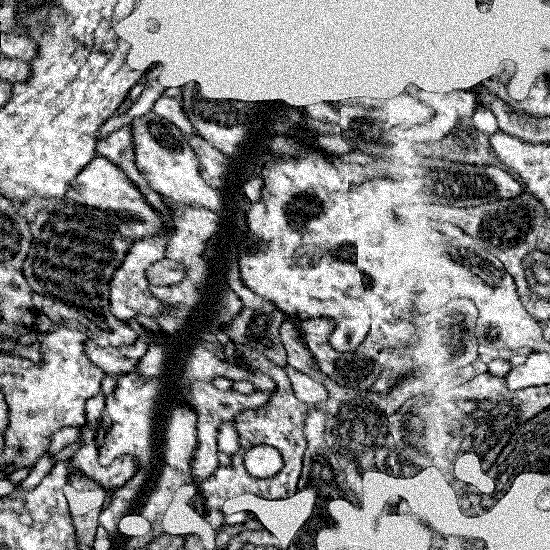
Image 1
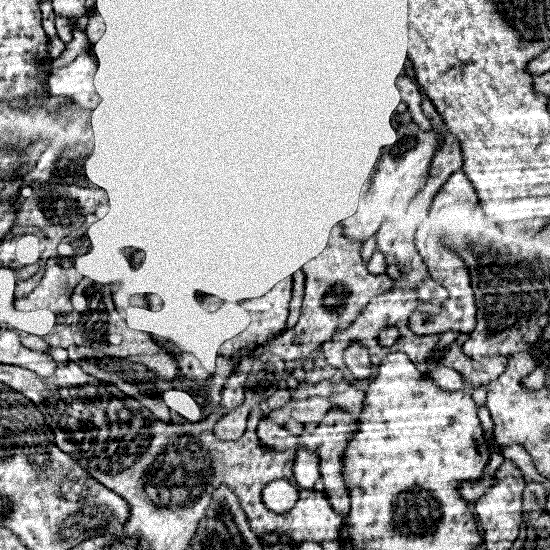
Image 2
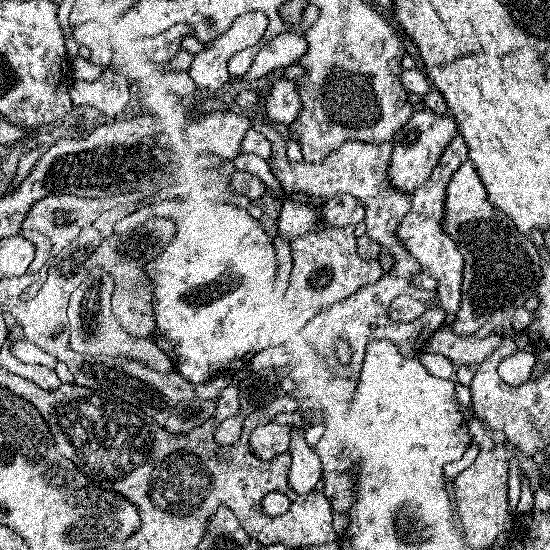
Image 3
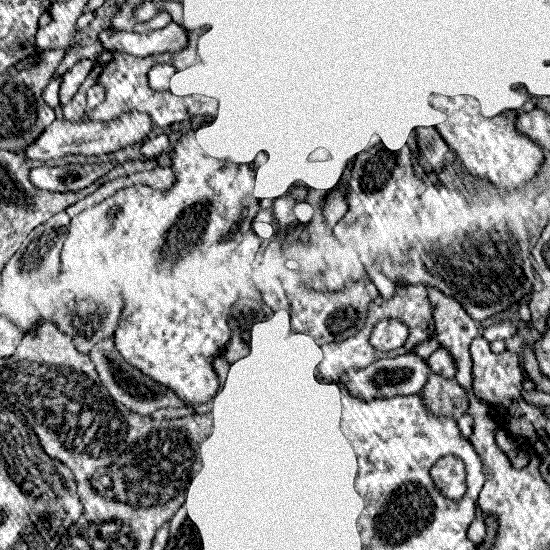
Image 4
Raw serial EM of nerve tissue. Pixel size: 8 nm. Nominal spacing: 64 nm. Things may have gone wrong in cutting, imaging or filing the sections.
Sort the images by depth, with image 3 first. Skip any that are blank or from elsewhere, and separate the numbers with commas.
3, 2, 1, 4

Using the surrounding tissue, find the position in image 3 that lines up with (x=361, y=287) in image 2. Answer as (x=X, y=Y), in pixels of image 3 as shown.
(x=344, y=274)

